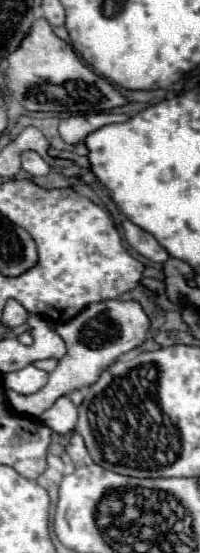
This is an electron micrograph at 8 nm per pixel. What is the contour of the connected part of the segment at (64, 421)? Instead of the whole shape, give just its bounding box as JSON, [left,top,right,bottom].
[41,396,77,434]

